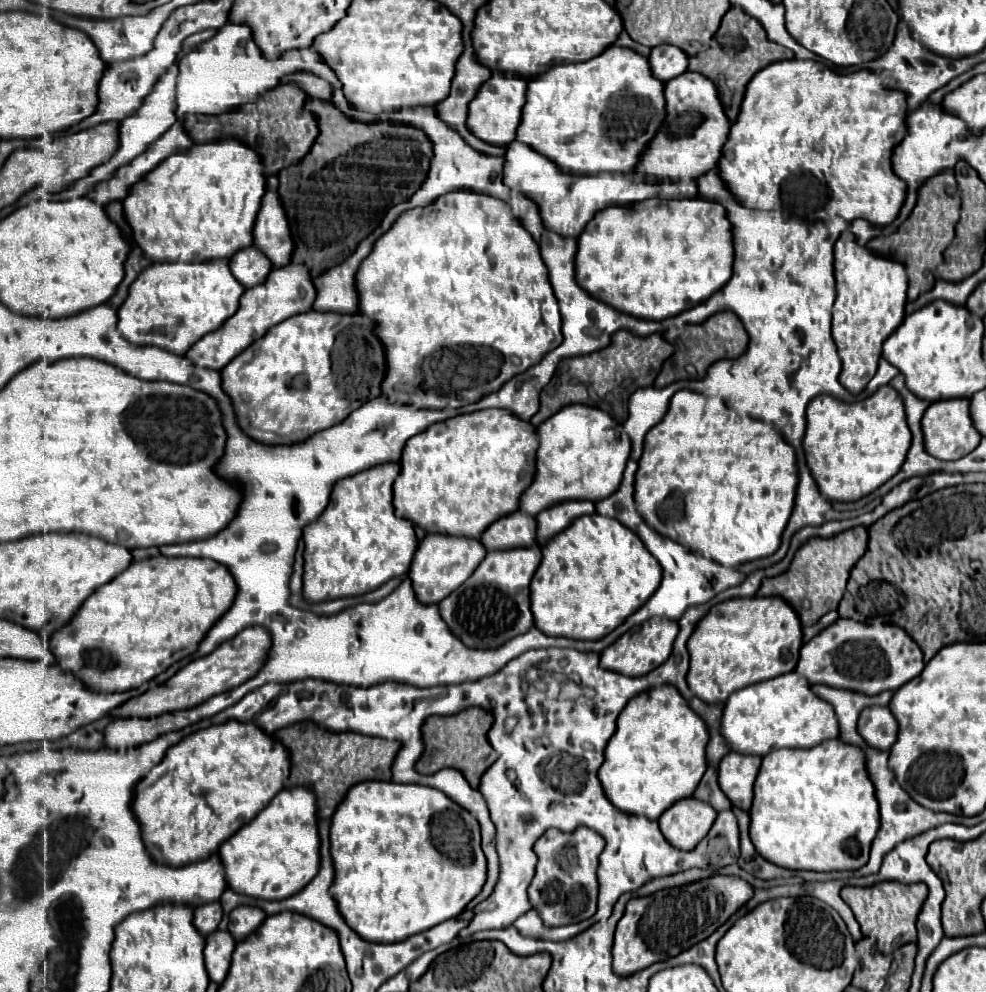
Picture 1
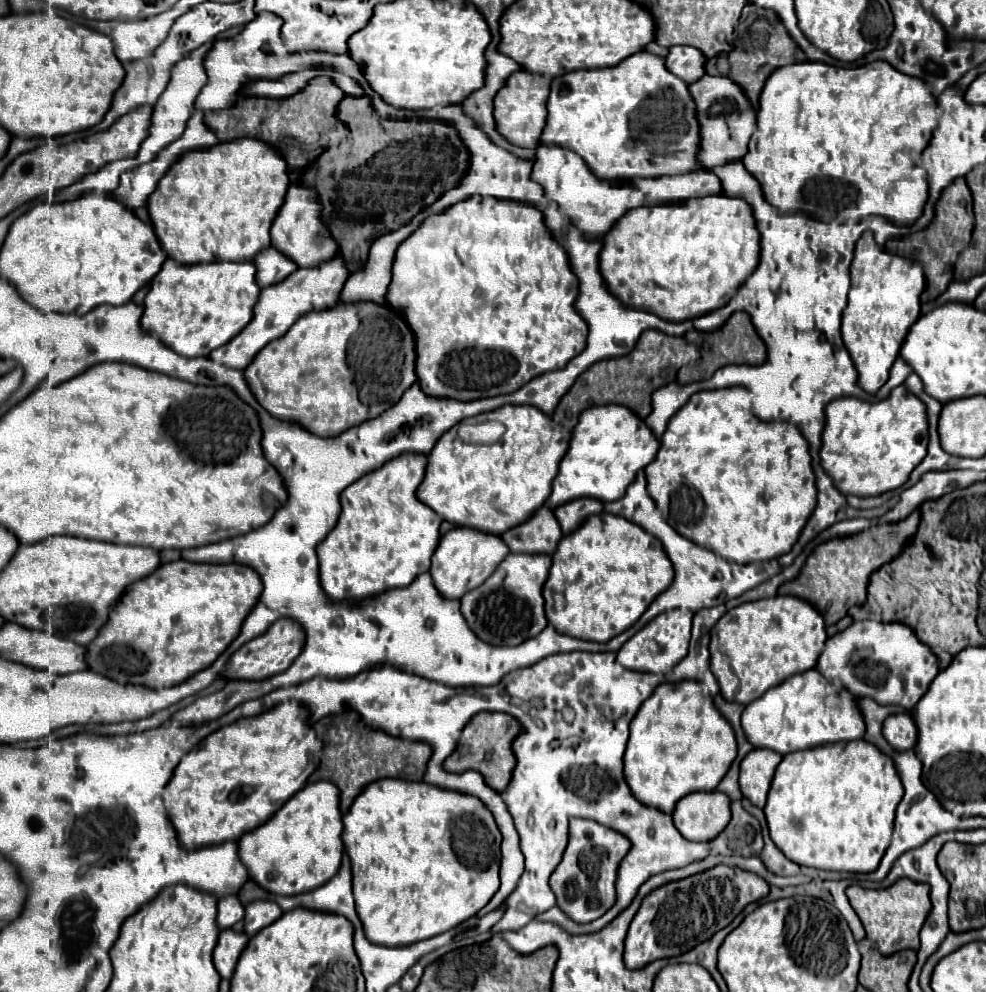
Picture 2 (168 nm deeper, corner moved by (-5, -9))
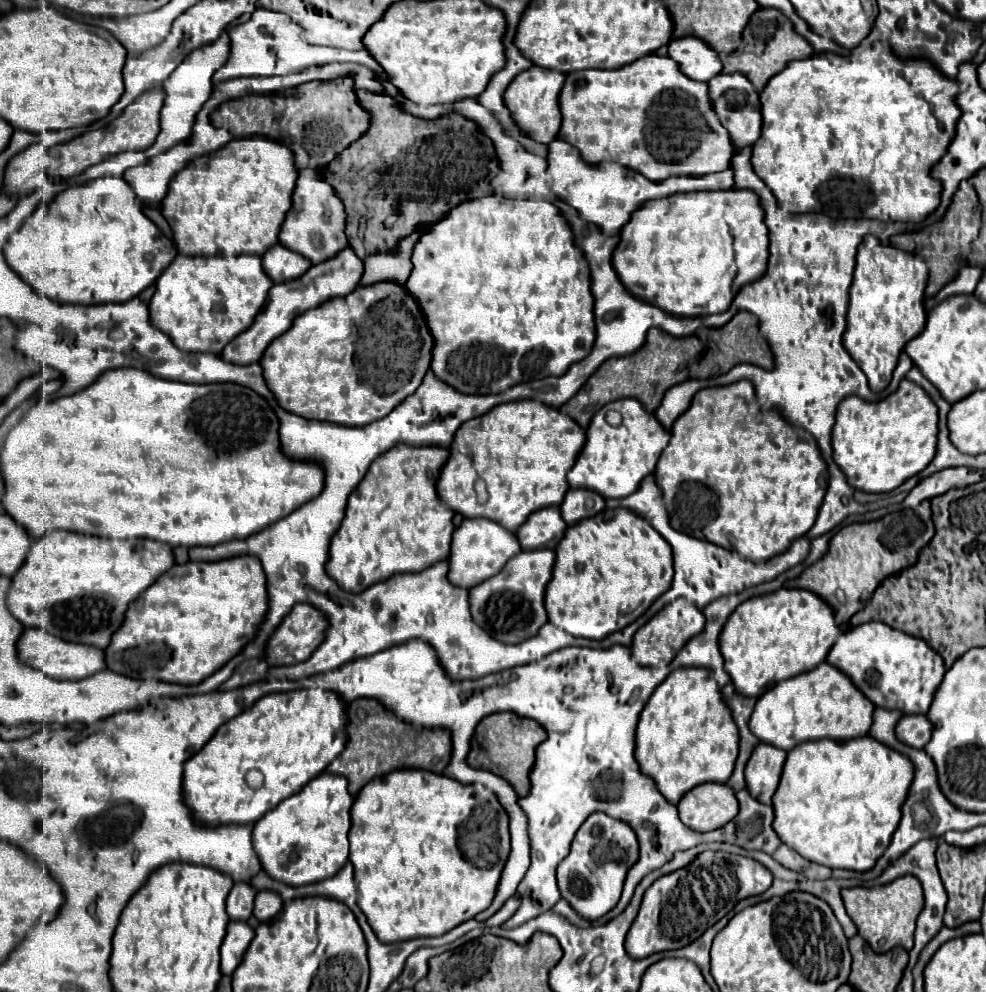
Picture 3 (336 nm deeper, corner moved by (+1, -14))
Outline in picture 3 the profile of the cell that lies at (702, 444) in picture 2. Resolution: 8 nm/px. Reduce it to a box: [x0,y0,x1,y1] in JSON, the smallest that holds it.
[655,380,829,562]

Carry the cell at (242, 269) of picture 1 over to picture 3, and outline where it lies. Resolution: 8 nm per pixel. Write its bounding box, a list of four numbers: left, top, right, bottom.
[263,244,313,284]

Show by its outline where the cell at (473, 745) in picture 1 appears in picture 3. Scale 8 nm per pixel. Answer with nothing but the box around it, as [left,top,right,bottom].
[477,712,547,796]

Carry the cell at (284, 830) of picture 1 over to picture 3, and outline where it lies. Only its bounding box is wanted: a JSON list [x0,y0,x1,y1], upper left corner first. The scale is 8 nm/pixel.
[253,770,353,886]

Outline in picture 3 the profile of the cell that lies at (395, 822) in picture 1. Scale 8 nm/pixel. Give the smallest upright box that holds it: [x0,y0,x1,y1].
[349,768,509,942]

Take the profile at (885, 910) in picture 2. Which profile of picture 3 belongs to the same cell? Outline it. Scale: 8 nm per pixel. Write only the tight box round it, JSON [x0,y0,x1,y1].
[841,876,923,952]

